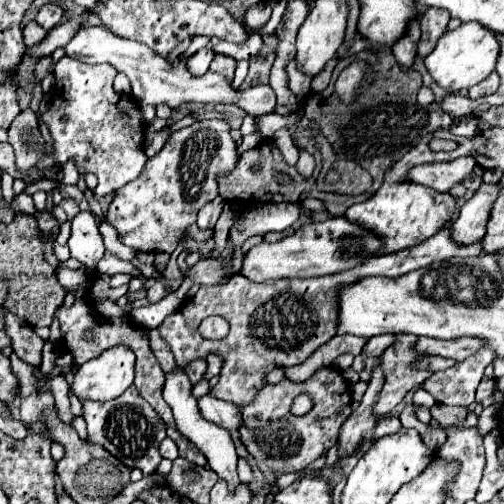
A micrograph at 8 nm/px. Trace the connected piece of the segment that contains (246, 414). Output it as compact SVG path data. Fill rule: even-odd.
M321 368L317 370L307 382L295 384L283 378L279 384L265 386L251 404L239 406L243 426L239 428L241 442L247 452L255 458L257 468L263 472L265 480L273 484L279 474L287 472L301 472L321 454L325 454L331 446L337 444L339 430L343 422L351 414L351 396L349 384L341 378L341 372L335 368ZM301 392L307 392L313 398L313 408L307 416L293 416L289 412L291 402Z

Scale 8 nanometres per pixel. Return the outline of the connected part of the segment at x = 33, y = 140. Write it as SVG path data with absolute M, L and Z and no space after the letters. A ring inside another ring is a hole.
M31 108L21 110L11 122L9 144L15 148L19 170L29 170L37 166L39 158L47 156L47 148L37 126L37 114Z

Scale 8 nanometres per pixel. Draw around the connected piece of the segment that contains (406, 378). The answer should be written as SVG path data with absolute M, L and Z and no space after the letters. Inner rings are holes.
M397 334L397 342L383 352L383 372L387 380L375 404L377 416L389 414L409 390L419 388L433 374L431 370L413 368L413 364L421 358L413 348L415 340L415 334Z

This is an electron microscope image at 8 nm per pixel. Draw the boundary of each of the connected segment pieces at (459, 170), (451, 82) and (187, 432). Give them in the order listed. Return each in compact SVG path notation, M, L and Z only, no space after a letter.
M457 158L453 162L431 162L411 168L407 172L407 180L433 188L437 192L447 192L451 186L461 184L475 168L475 158Z
M465 22L457 30L445 32L445 36L439 38L435 50L425 56L425 68L431 74L431 78L449 94L467 90L487 78L495 70L495 60L499 56L499 44L491 30L481 26L479 22Z
M177 368L173 372L167 372L165 374L165 384L163 384L163 400L171 406L173 410L173 418L175 418L175 424L179 428L179 432L189 438L207 458L207 466L219 476L219 480L225 480L227 482L227 490L233 494L235 488L239 486L239 478L237 478L237 454L235 454L235 446L231 442L231 436L225 428L205 420L201 414L199 414L199 408L197 408L197 400L193 398L191 394L191 382L187 380L187 374L183 372L183 368Z

